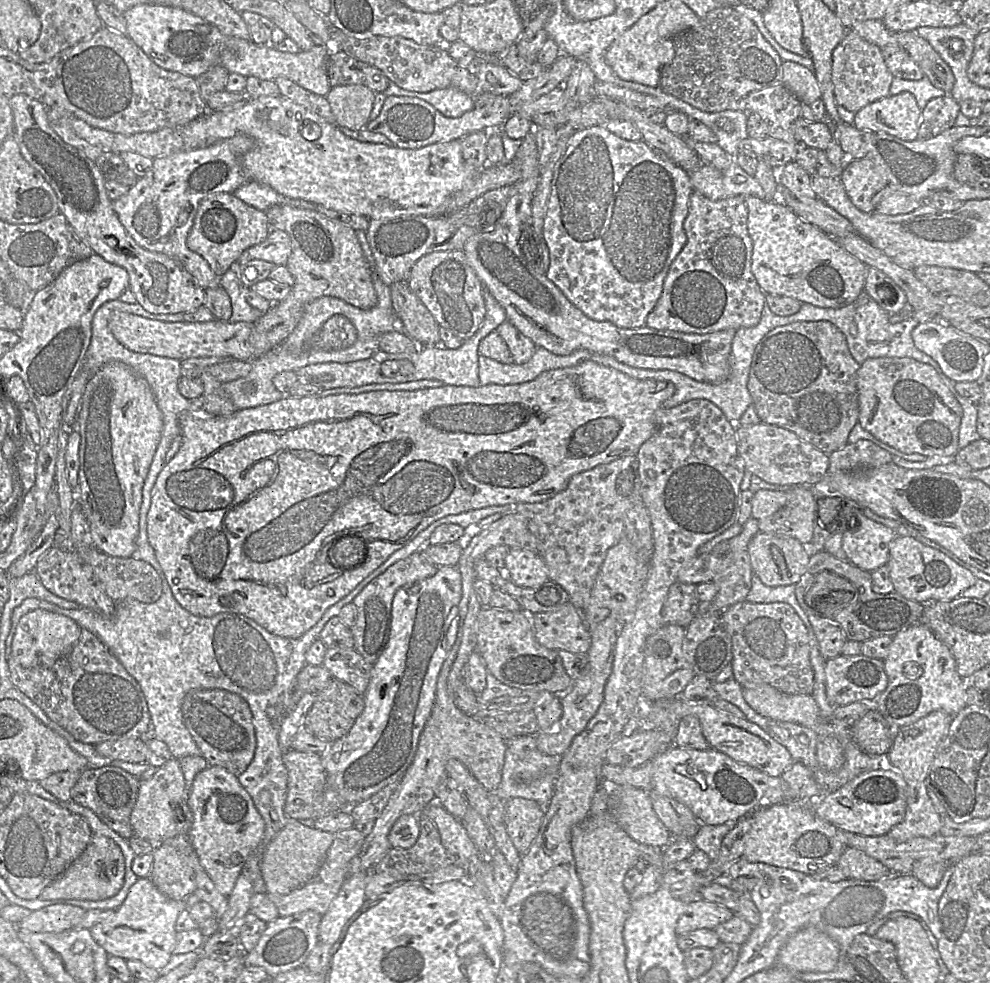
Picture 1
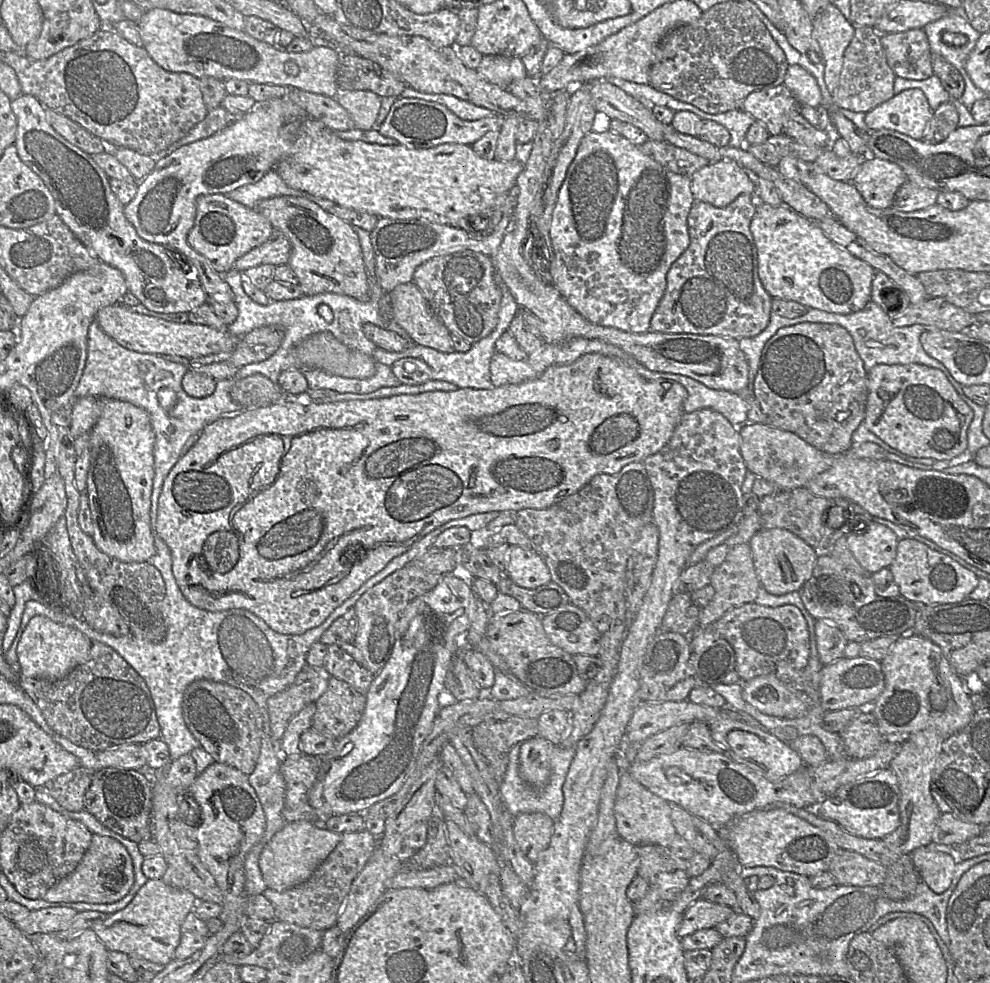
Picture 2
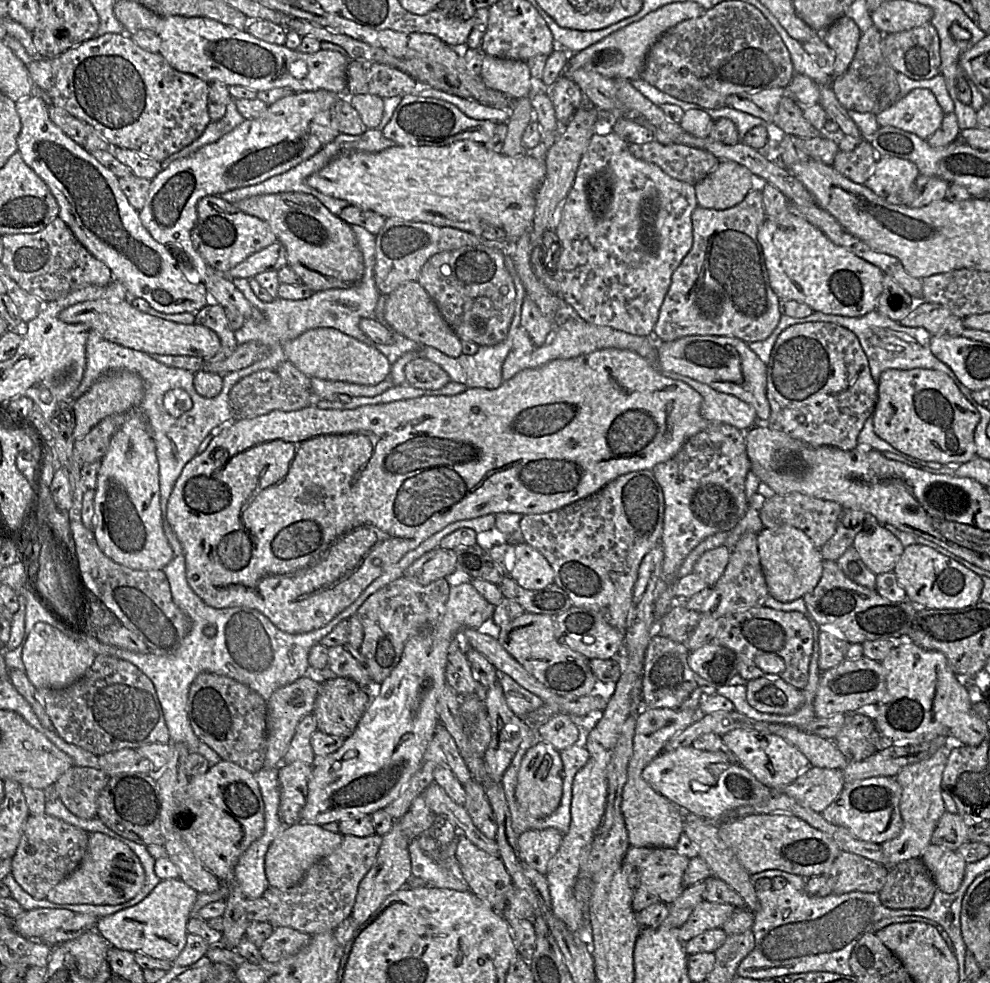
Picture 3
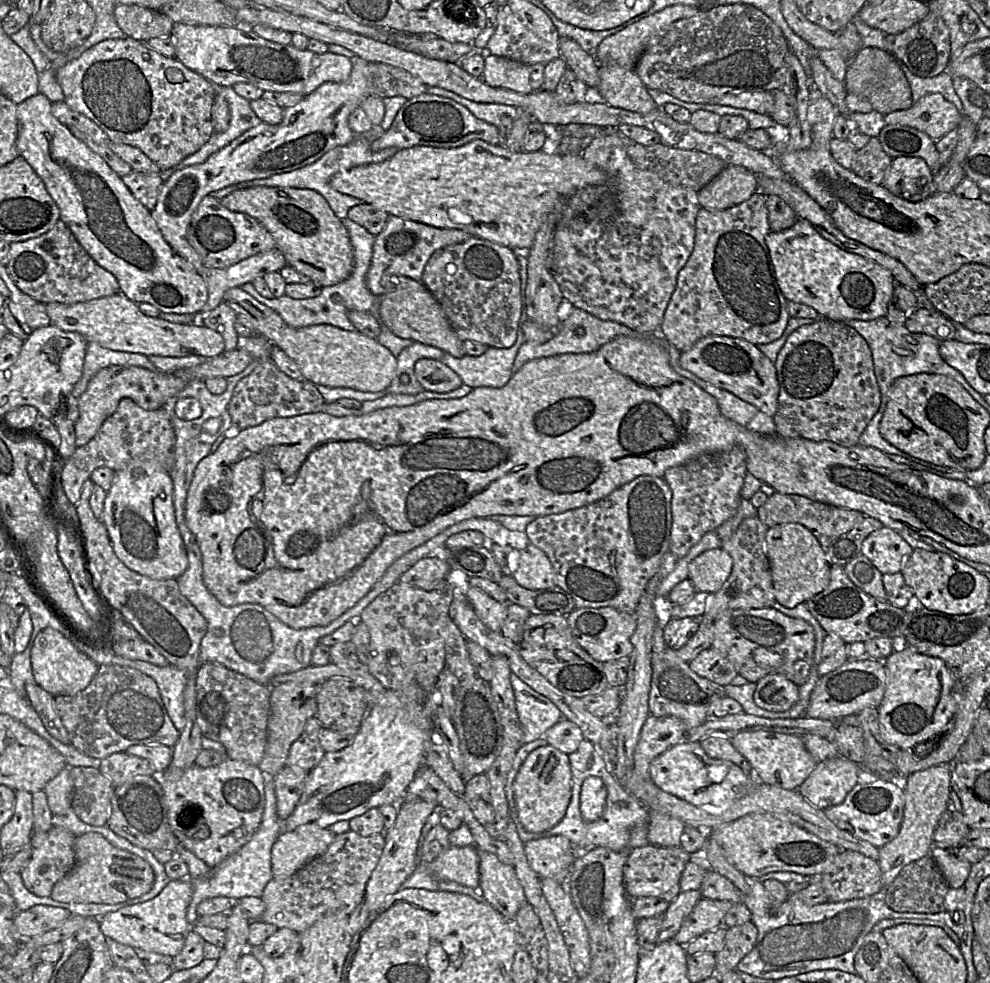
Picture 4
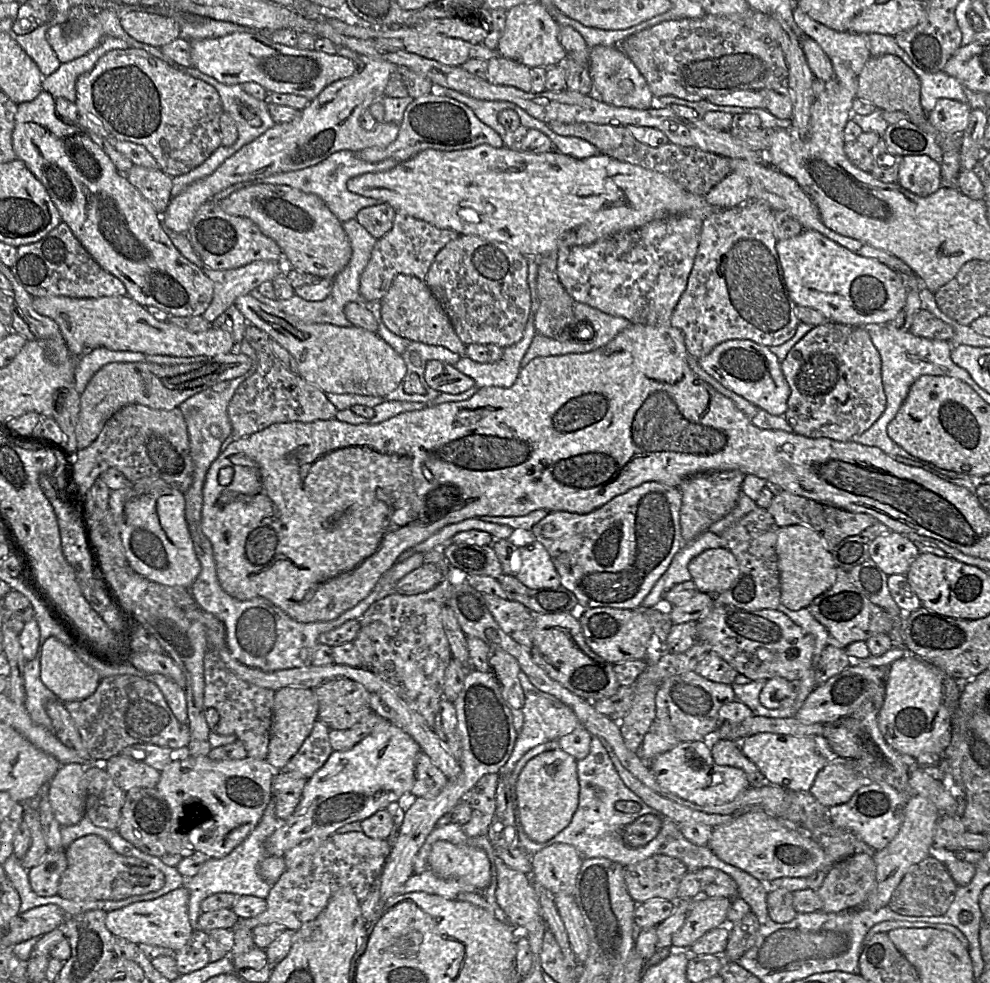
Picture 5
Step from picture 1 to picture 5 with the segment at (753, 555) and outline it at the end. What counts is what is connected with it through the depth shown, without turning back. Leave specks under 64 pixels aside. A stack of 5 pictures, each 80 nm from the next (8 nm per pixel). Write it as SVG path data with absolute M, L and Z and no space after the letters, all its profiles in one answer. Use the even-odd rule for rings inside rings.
M803 525L780 527L777 538L777 557L780 574L781 604L792 611L808 608L819 595L832 587L836 579L834 559L821 537Z

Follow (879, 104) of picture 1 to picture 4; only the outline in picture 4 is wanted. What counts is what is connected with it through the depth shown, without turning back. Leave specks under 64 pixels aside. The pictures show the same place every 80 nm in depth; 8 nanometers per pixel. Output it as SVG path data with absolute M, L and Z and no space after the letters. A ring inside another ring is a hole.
M939 93L922 96L905 110L897 110L883 116L886 125L899 124L926 133L934 141L958 128L963 114Z

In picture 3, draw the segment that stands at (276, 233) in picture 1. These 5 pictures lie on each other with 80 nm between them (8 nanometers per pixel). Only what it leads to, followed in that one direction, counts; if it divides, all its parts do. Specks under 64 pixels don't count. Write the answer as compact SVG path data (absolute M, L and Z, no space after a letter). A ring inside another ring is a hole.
M277 240L273 244L250 255L228 272L222 273L222 275L231 281L235 278L251 279L265 271L278 271L287 264L286 249Z

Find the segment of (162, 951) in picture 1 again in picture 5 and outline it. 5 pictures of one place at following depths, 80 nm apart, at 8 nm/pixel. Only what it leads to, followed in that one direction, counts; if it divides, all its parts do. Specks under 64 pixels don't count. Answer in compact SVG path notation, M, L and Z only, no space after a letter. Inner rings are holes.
M182 885L154 900L135 902L107 912L106 927L113 936L135 944L149 944L178 951L188 942L194 930L188 916L188 899L189 891Z

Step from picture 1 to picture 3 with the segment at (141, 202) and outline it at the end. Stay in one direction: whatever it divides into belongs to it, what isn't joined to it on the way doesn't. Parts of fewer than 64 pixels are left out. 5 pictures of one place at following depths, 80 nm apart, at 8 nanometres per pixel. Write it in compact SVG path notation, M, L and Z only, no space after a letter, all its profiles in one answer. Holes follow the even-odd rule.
M324 89L294 92L268 105L260 117L245 119L218 141L163 166L151 180L146 201L139 210L141 222L157 242L166 245L172 253L182 252L196 271L200 269L200 278L194 281L205 285L211 301L225 309L237 310L246 319L256 322L266 320L233 282L210 267L194 248L191 231L197 222L198 201L207 195L218 195L261 183L314 156L340 134L336 127L334 107L339 99L347 96Z

